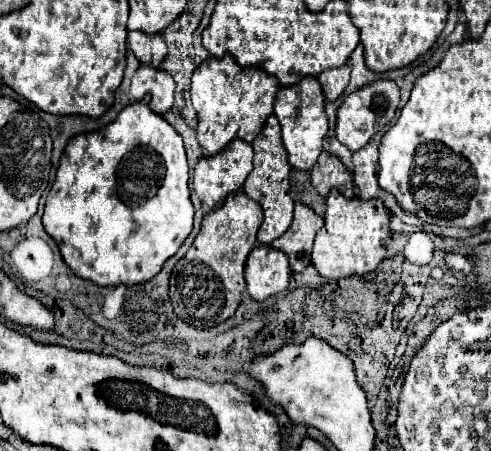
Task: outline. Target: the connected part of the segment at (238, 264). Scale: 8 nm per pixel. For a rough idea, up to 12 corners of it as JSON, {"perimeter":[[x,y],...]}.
{"perimeter":[[242,191],[204,215],[170,275],[182,321],[236,313],[260,205]]}

